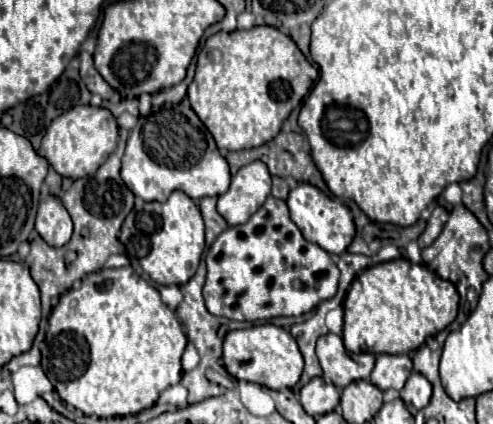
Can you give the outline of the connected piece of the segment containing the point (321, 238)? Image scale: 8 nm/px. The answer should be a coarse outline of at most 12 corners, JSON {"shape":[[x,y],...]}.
{"shape":[[298,182],[286,204],[302,236],[342,254],[356,236],[350,208]]}

